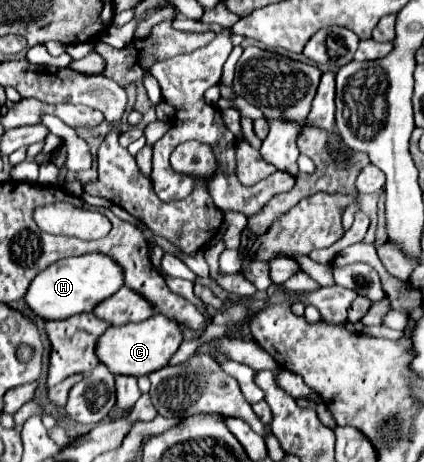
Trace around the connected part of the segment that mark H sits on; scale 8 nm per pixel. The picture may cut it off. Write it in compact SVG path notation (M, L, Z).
M83 254L75 258L63 258L45 268L25 294L27 306L45 320L63 320L81 312L91 312L97 304L113 296L125 282L123 266L105 254Z

